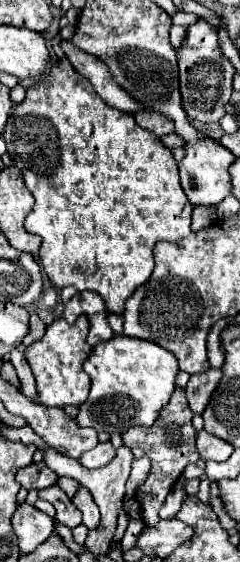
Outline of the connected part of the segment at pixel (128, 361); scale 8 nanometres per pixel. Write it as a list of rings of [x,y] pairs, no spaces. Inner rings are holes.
[[[114,335],[92,349],[90,357],[84,361],[84,371],[90,375],[92,383],[88,401],[80,405],[80,413],[76,417],[78,425],[106,433],[124,433],[130,427],[150,427],[156,421],[176,389],[176,375],[180,369],[176,355],[168,349],[152,341]]]

